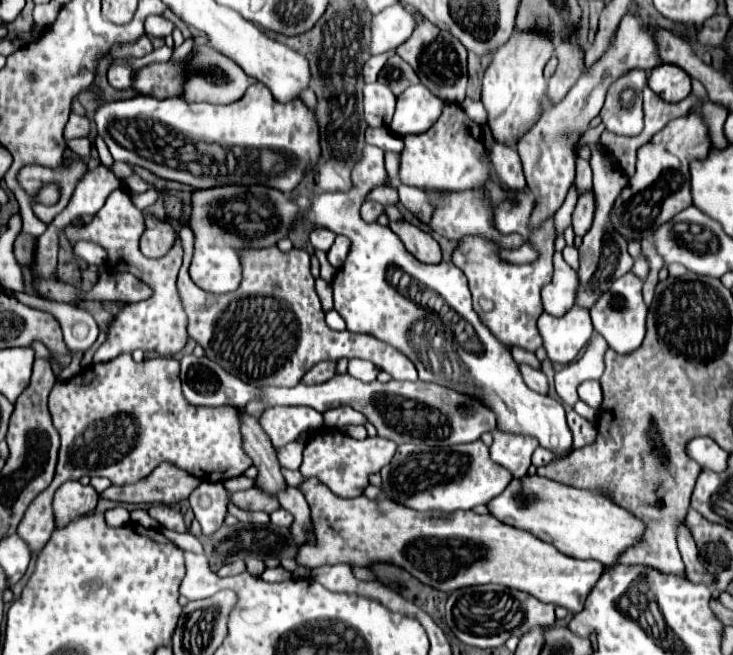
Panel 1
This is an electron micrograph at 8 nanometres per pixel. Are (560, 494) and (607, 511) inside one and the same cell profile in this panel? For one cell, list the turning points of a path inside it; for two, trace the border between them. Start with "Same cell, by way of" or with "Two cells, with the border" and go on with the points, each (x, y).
Same cell, by way of (583, 510)

